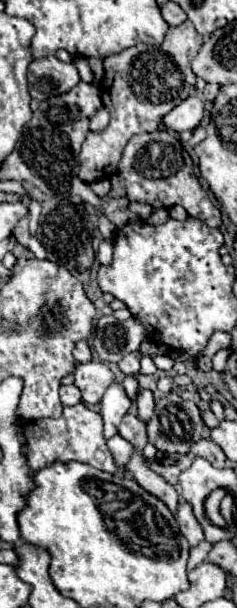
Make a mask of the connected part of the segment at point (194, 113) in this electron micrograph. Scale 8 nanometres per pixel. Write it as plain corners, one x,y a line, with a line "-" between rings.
189,97
181,105
177,105
173,111
169,111
163,117
163,123
167,129
173,129
177,133
183,133
187,129
195,129
205,117
203,101
199,97

